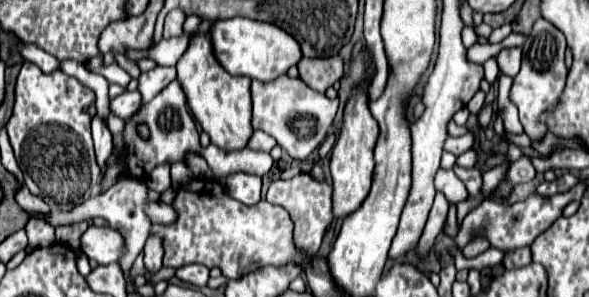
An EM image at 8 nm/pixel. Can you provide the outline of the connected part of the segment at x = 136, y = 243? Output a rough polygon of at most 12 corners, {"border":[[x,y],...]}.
{"border":[[117,180],[69,212],[29,212],[57,226],[105,218],[127,242],[125,276],[151,234],[147,184]]}

